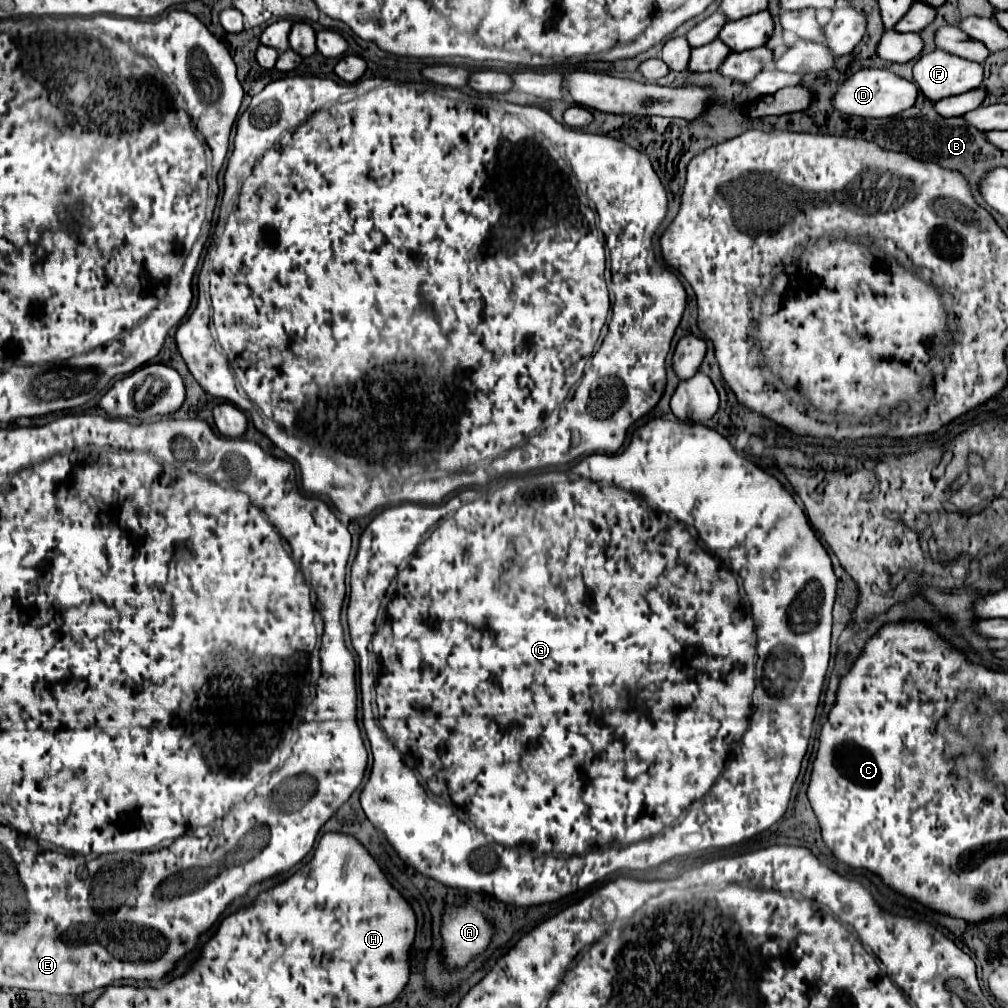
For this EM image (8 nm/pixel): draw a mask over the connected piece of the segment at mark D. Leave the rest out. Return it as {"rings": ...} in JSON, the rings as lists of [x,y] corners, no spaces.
{"rings":[[[859,70],[849,76],[843,84],[837,86],[833,94],[833,106],[849,116],[865,116],[865,118],[887,118],[895,116],[915,104],[917,86],[905,78],[895,76],[889,70]]]}

